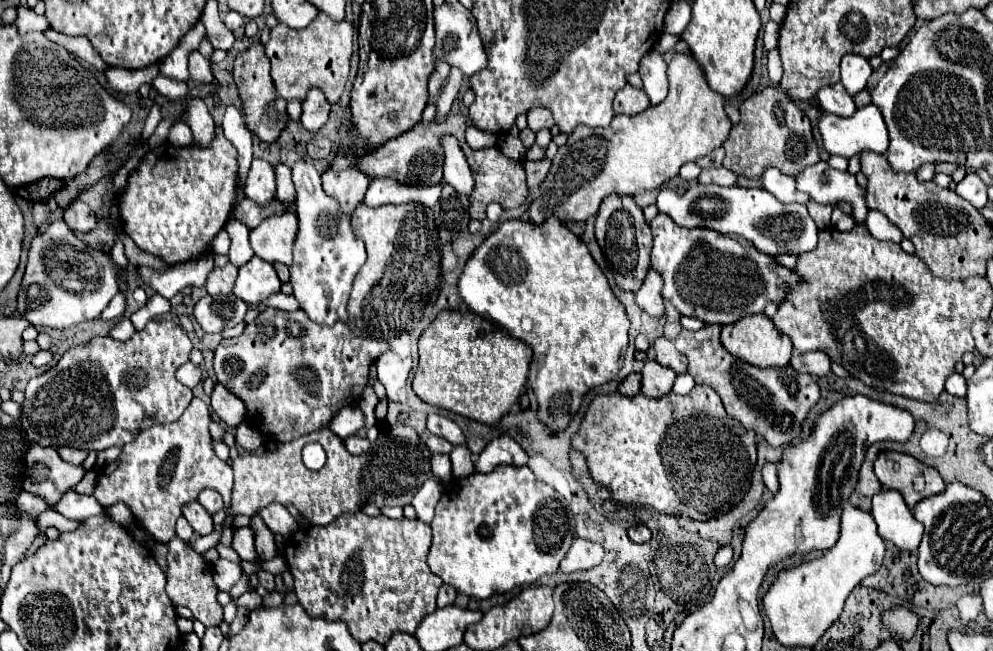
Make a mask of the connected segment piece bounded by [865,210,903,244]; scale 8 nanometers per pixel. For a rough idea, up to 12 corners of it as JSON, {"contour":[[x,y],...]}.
{"contour":[[871,210],[865,224],[879,240],[895,244],[903,240],[901,230],[887,216]]}

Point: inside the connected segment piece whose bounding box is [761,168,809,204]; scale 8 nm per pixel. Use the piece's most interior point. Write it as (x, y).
(783, 187)

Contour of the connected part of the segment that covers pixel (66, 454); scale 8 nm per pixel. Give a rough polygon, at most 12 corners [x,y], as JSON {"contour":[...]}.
{"contour":[[61,446],[59,456],[71,464],[81,464],[85,452]]}

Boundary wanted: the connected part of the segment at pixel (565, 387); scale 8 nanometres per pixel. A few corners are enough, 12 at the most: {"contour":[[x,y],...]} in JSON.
{"contour":[[557,218],[467,260],[471,312],[533,348],[559,434],[617,376],[629,318]]}

